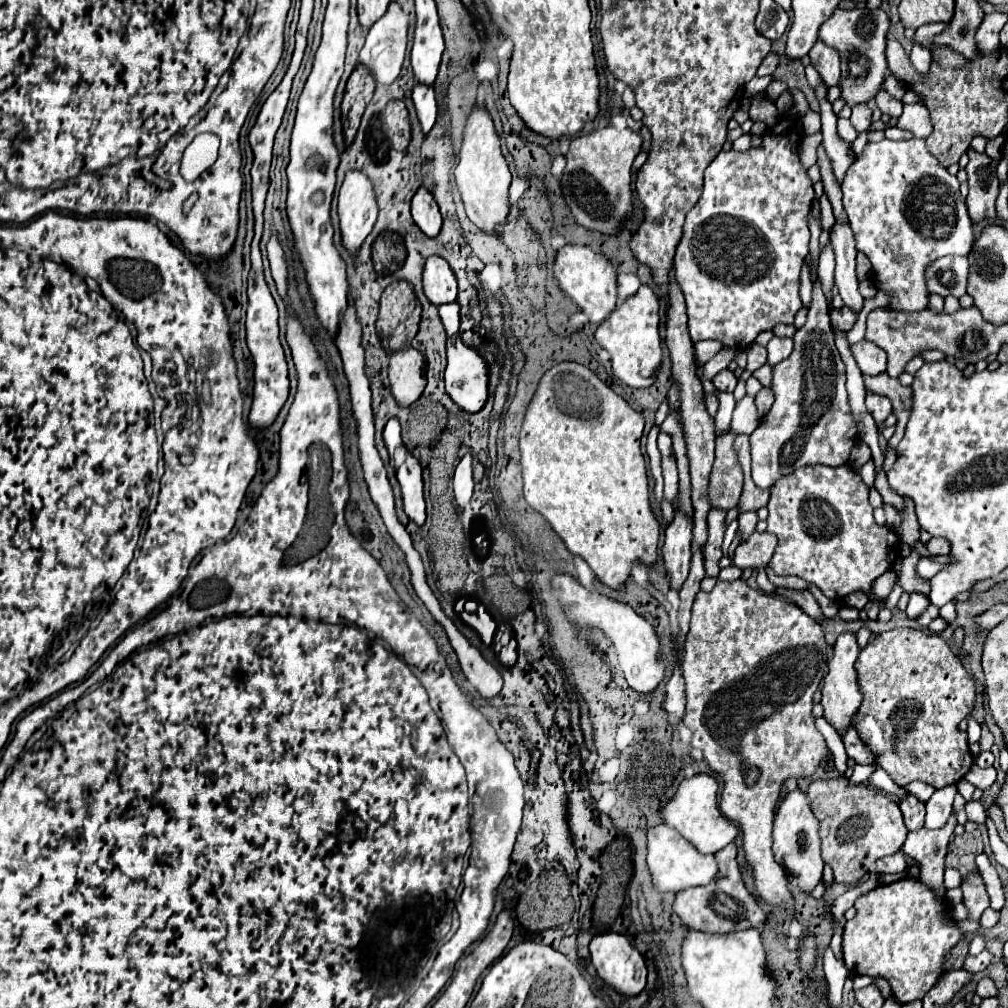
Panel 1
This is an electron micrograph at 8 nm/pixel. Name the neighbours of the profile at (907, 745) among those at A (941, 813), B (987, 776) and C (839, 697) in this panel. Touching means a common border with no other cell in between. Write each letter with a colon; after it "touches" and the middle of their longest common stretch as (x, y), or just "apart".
A: touches (946, 785)
B: touches (968, 771)
C: touches (858, 688)

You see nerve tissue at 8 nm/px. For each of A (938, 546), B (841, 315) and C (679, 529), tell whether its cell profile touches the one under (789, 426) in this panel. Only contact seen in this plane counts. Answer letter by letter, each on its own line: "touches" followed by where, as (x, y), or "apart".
A: apart
B: touches (830, 321)
C: apart

